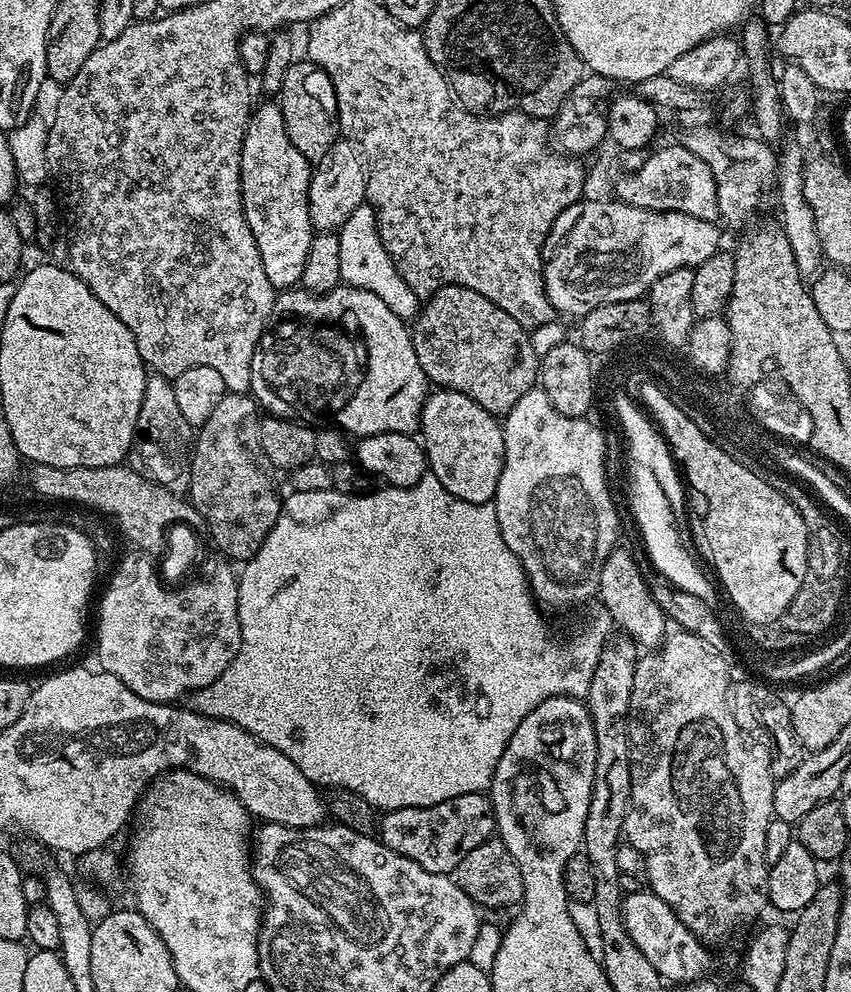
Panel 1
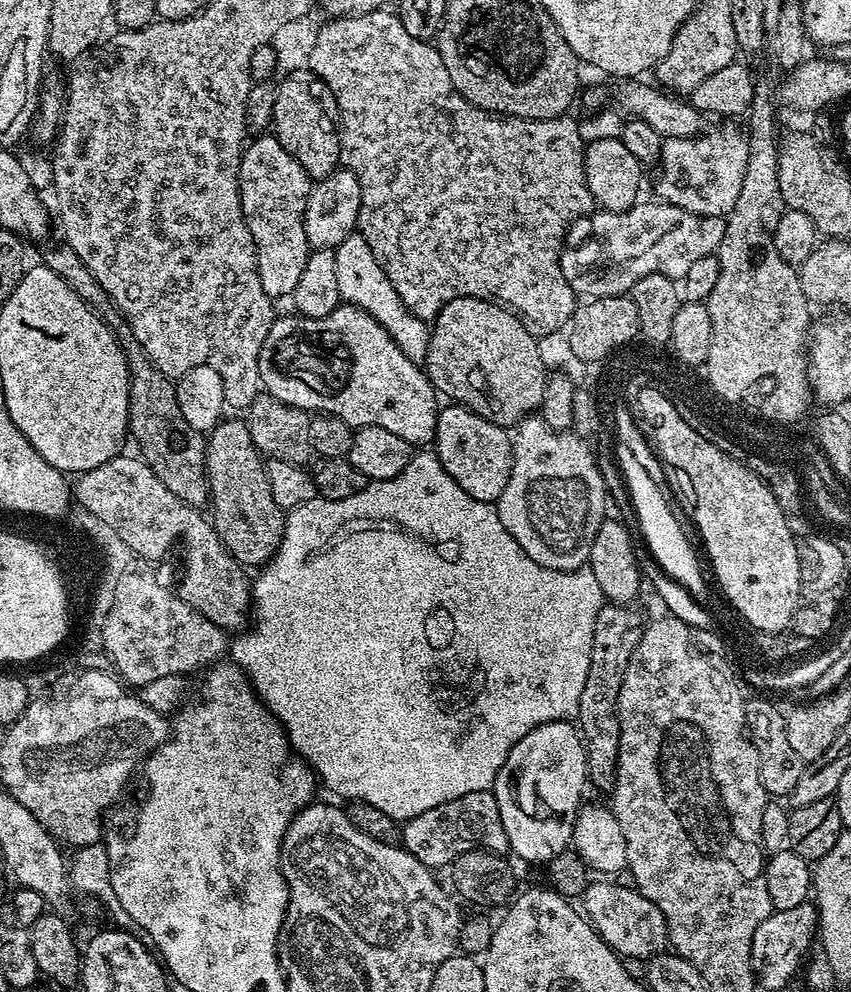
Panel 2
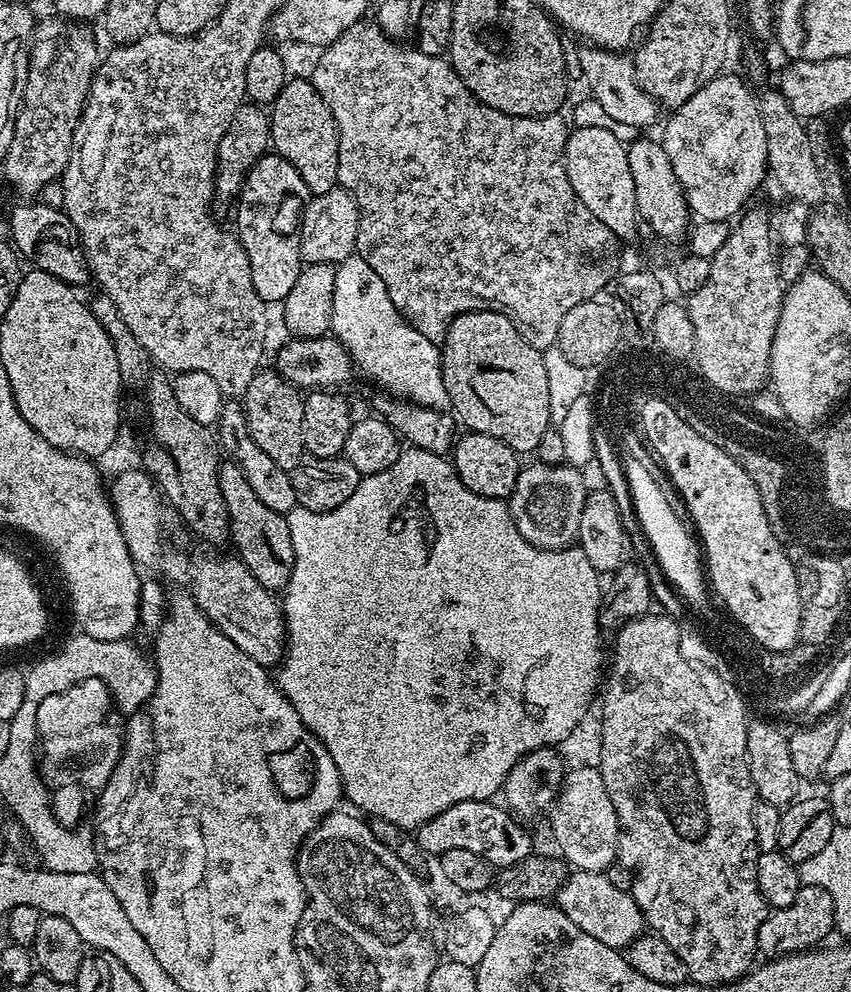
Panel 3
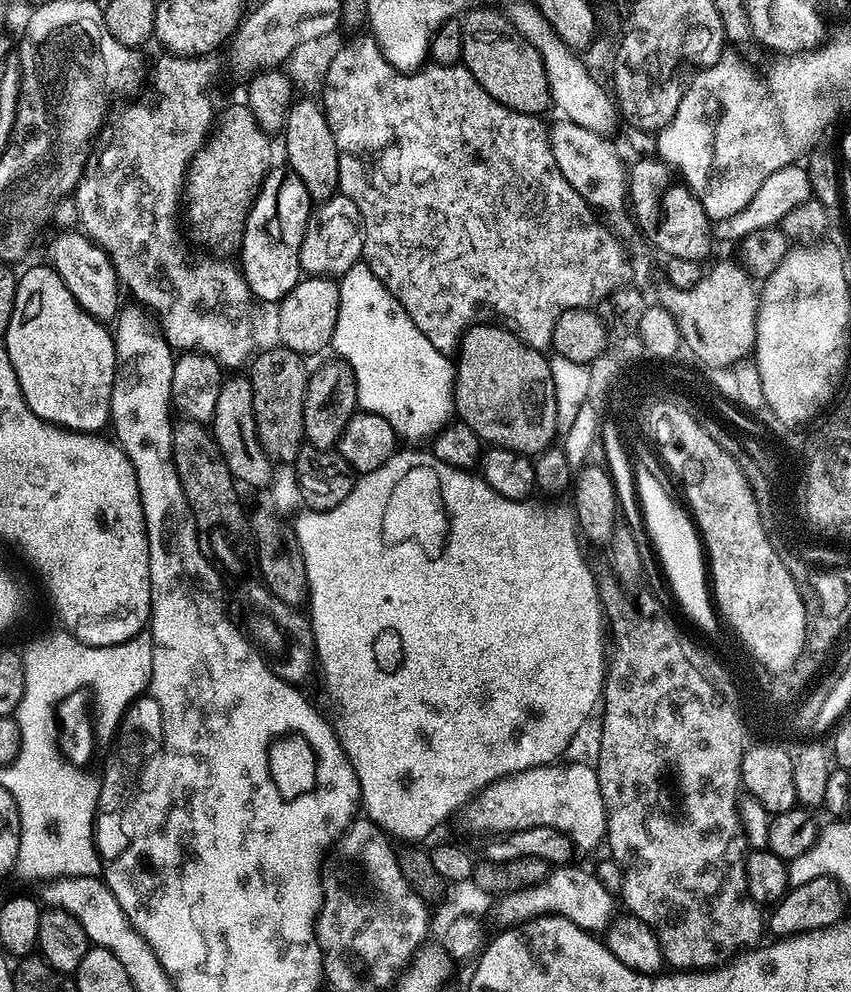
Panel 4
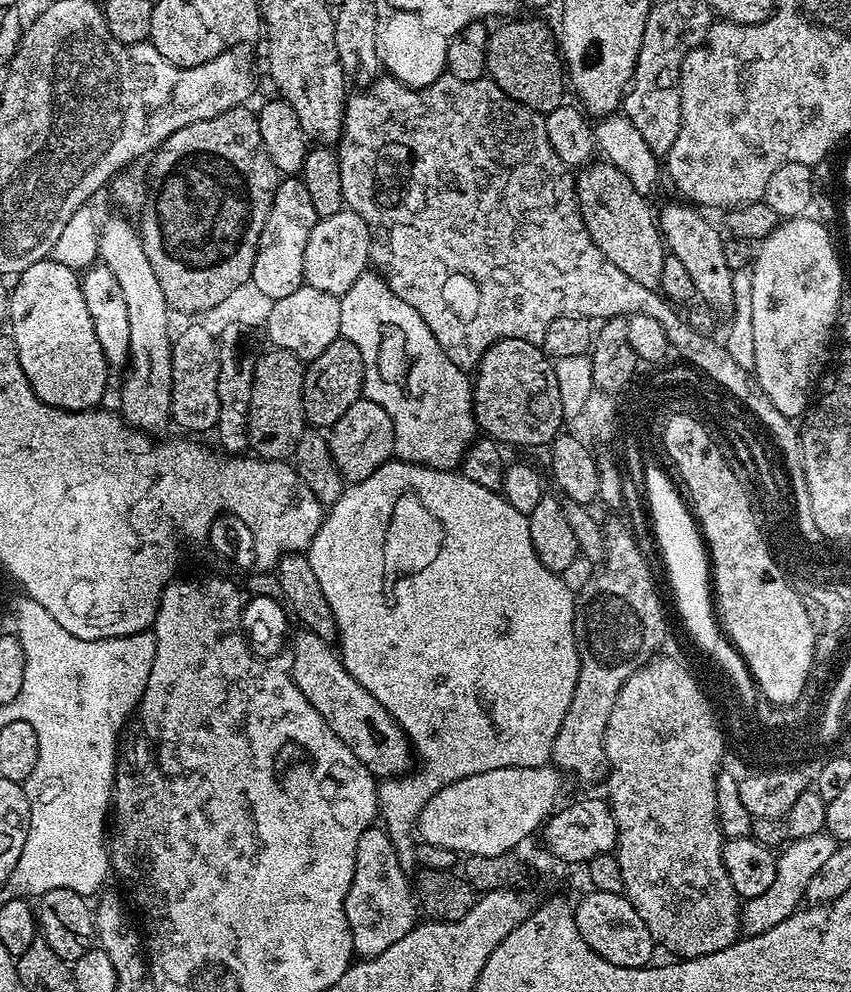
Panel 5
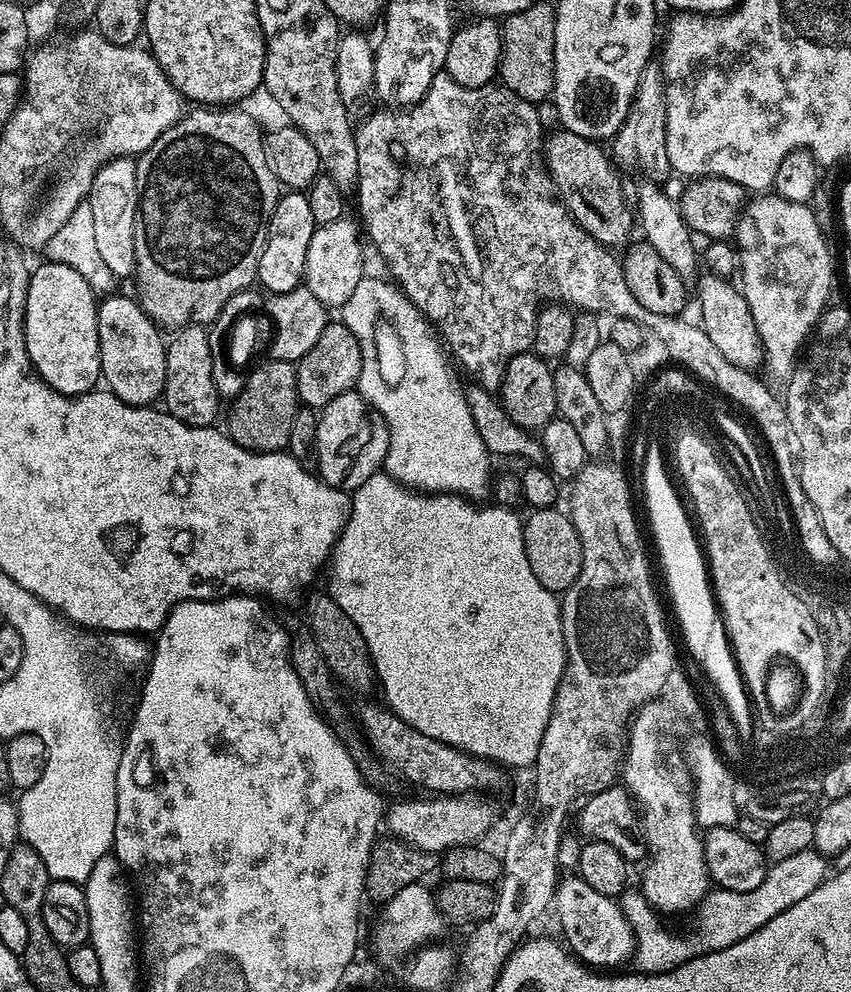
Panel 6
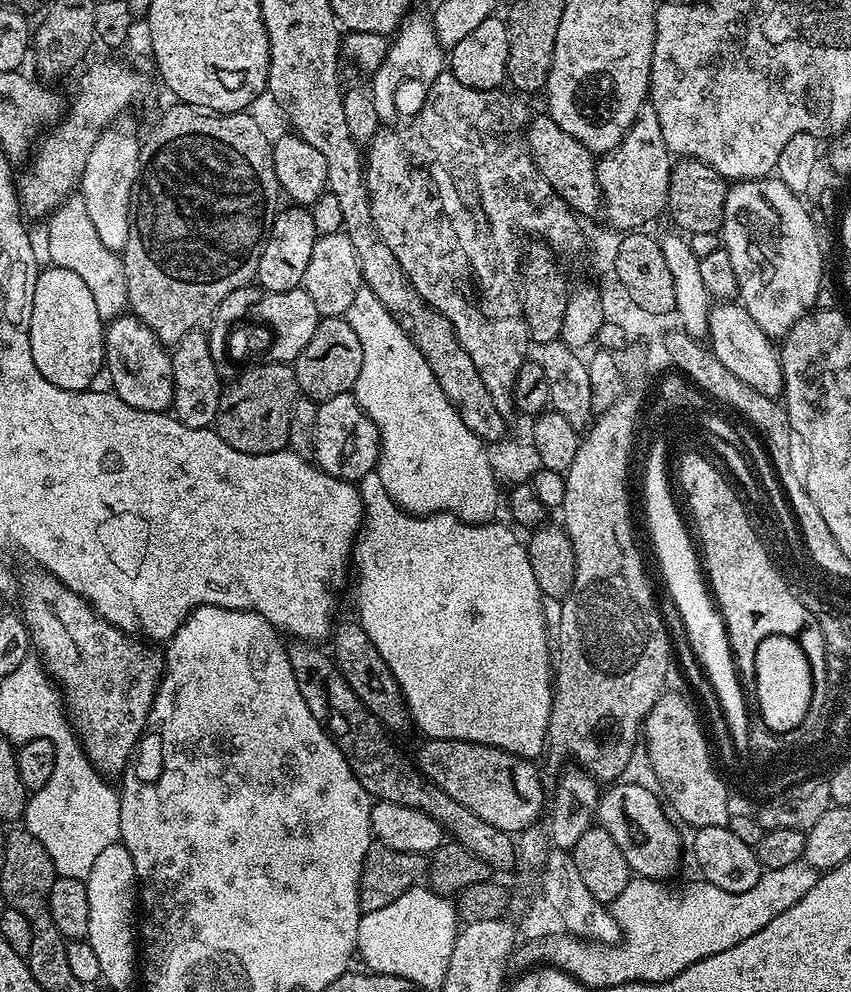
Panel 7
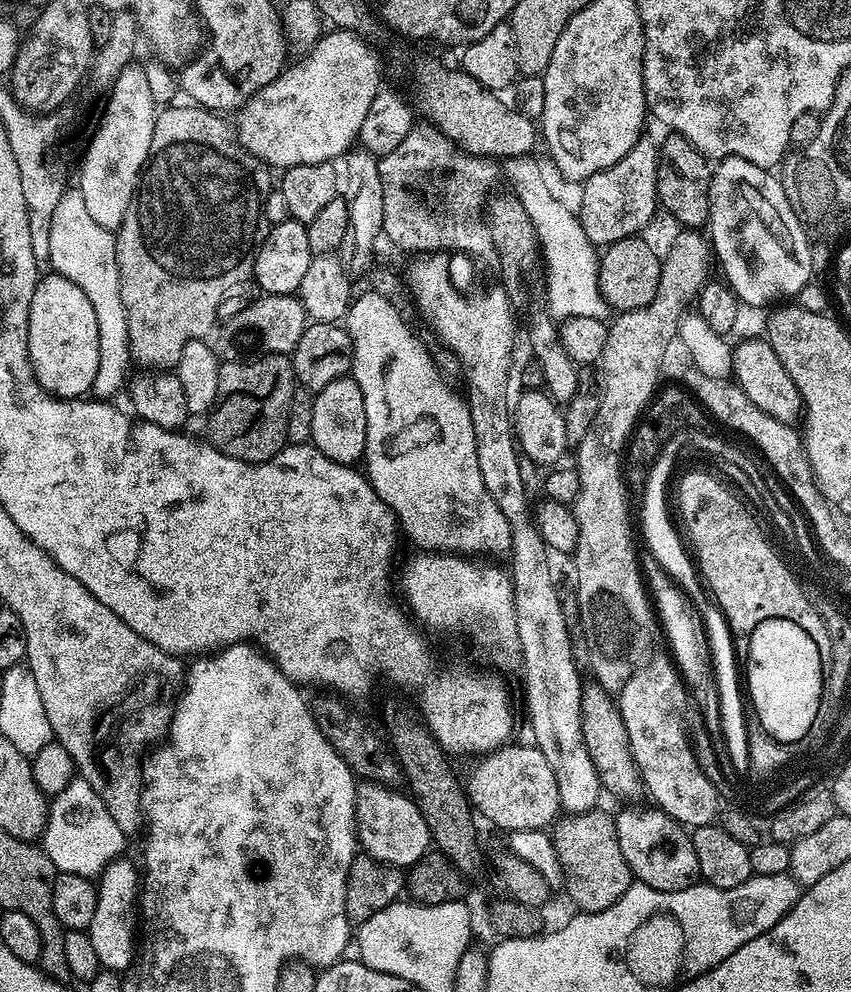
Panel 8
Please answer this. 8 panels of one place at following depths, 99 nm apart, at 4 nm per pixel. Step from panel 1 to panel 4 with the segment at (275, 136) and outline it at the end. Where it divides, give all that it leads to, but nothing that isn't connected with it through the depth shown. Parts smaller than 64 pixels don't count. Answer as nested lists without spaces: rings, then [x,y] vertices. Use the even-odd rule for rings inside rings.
[[[287,166],[273,167],[246,220],[244,237],[238,249],[239,267],[244,273],[244,280],[257,301],[275,305],[284,299],[290,290],[302,278],[300,266],[300,251],[302,238],[308,229],[308,219],[312,217],[314,201],[302,186],[302,178],[294,174]]]

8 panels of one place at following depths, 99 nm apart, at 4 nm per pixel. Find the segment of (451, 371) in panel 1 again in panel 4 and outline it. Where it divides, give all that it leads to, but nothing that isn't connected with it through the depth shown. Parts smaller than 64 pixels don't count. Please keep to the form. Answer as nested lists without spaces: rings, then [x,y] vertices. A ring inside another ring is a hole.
[[[477,324],[469,328],[460,340],[456,370],[456,411],[455,415],[474,434],[480,436],[485,445],[514,450],[529,458],[535,458],[547,448],[553,447],[556,431],[556,399],[554,378],[550,374],[549,357],[539,348],[531,348],[498,324]]]

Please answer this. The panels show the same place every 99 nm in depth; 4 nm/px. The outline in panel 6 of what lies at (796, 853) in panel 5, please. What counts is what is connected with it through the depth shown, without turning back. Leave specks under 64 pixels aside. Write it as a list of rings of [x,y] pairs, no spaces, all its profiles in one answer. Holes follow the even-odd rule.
[[[811,847],[802,850],[802,854],[793,854],[791,858],[775,861],[769,867],[766,878],[762,878],[762,886],[754,886],[754,890],[731,892],[725,888],[716,888],[709,891],[698,909],[700,929],[693,936],[674,936],[667,932],[658,920],[660,918],[656,910],[646,902],[643,892],[625,891],[619,897],[618,903],[636,935],[634,960],[635,963],[640,963],[639,971],[644,974],[672,972],[695,956],[717,952],[726,946],[734,946],[734,942],[742,942],[742,938],[750,938],[750,934],[754,934],[754,930],[762,930],[762,926],[766,926],[770,918],[778,918],[782,910],[790,910],[794,902],[802,902],[802,898],[812,893],[825,875],[824,864],[825,857],[821,856],[815,847]]]

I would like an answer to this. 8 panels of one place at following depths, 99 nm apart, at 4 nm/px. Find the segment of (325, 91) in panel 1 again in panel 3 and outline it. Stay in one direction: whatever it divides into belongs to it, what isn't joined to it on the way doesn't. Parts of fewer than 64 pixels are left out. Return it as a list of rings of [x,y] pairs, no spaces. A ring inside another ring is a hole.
[[[289,79],[280,91],[277,100],[270,105],[270,144],[275,155],[286,158],[298,174],[302,174],[302,182],[306,182],[312,196],[326,194],[338,184],[338,126],[334,122],[334,114],[328,103],[320,96],[320,92],[313,86],[311,79]]]

